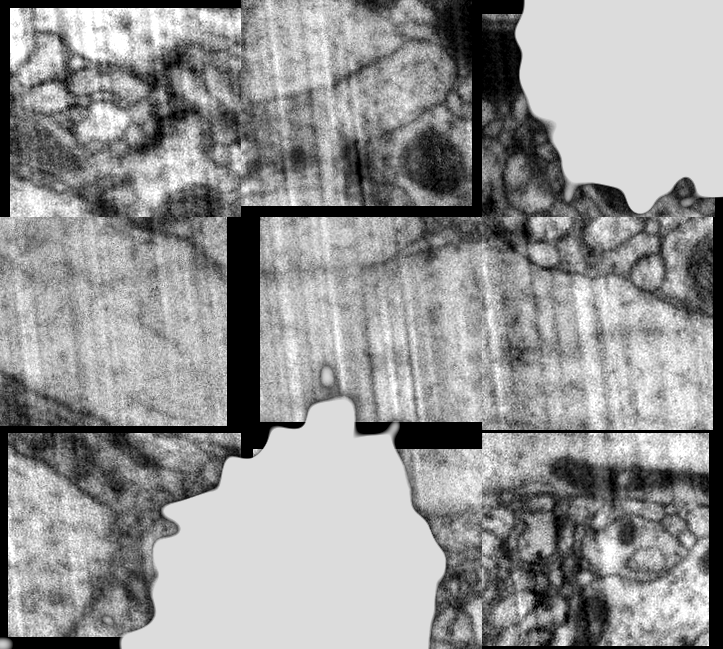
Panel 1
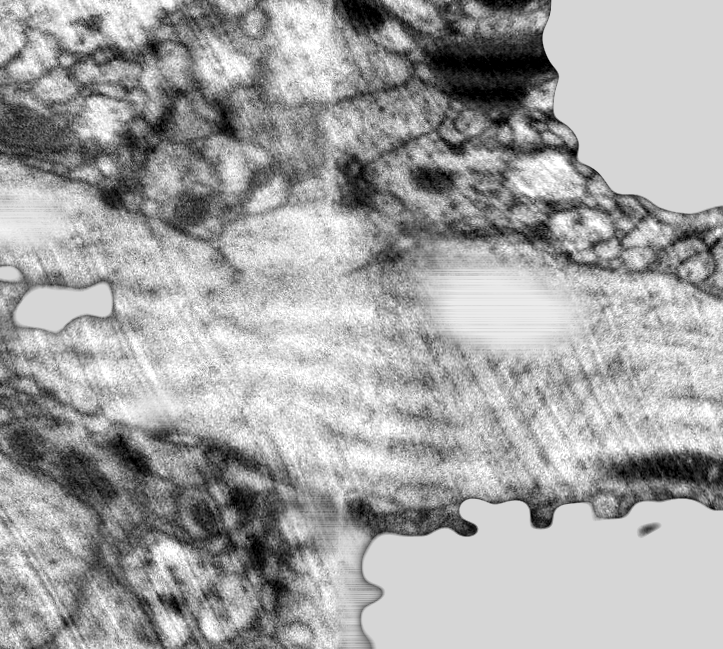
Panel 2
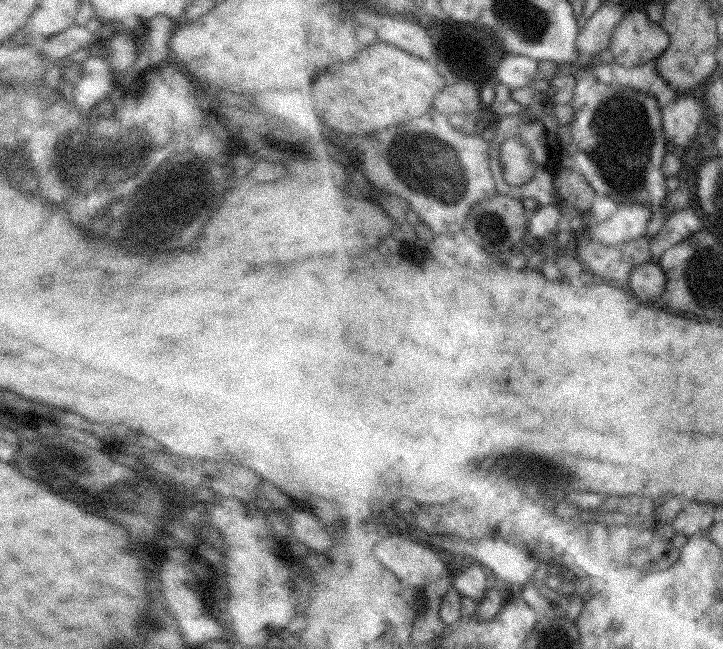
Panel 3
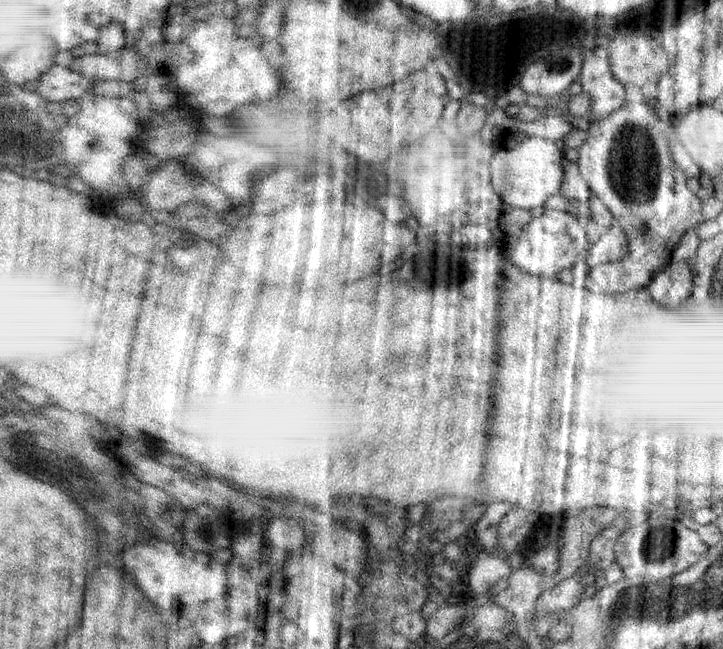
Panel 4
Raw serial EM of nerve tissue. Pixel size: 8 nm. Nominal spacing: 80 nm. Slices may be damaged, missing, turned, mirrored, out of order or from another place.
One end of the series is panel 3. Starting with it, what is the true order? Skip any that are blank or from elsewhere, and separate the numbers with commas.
3, 1, 2, 4

